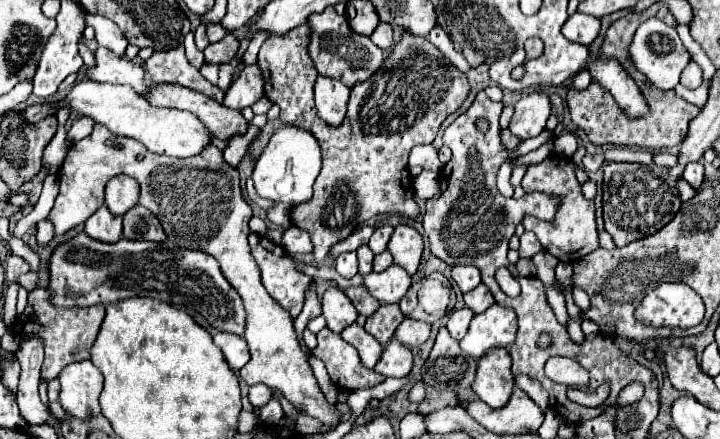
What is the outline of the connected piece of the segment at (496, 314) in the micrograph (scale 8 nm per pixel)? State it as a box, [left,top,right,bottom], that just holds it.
[460,303,518,358]

